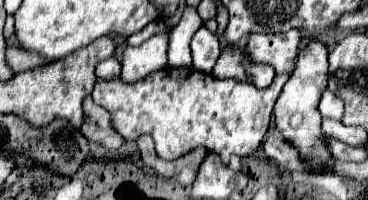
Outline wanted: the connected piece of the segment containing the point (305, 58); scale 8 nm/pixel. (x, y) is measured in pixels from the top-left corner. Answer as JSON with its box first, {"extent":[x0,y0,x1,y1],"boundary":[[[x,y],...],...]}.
{"extent":[274,41,330,169],"boundary":[[[320,41],[310,43],[296,61],[296,69],[288,83],[284,85],[276,105],[274,105],[274,115],[276,115],[276,127],[280,133],[300,149],[302,157],[310,163],[310,167],[318,169],[326,163],[330,163],[330,151],[326,149],[324,141],[320,139],[322,129],[320,129],[320,113],[318,113],[318,103],[328,85],[328,49]]]}

